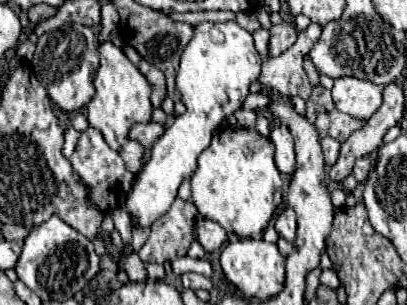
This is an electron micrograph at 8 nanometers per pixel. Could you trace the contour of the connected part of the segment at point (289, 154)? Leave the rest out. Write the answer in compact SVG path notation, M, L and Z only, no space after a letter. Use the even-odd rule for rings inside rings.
M275 126L271 130L271 142L275 146L275 164L279 168L281 174L291 176L297 168L295 162L295 150L293 150L293 136L287 132L287 128L283 126Z

